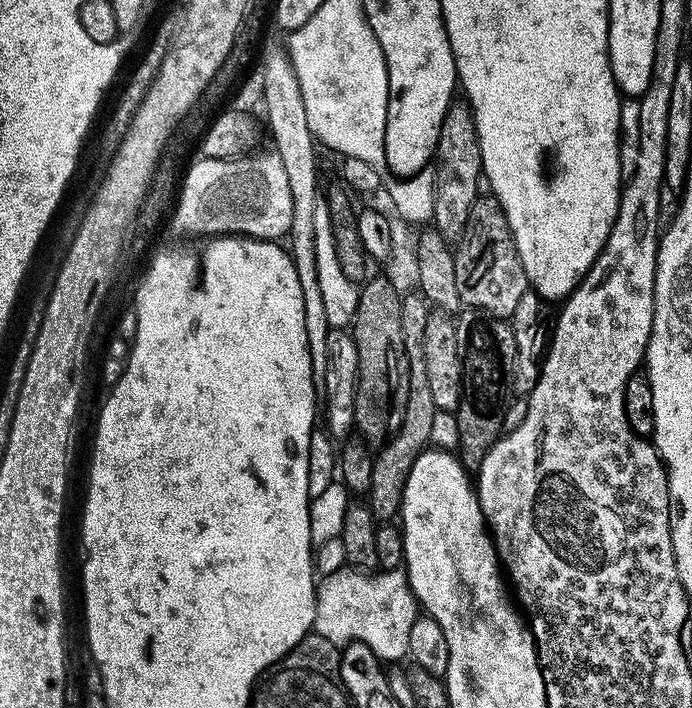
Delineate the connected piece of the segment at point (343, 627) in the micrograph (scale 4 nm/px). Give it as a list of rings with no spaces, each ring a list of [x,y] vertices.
[[[402,566],[383,569],[374,575],[343,568],[321,577],[317,583],[313,631],[339,648],[353,642],[362,643],[383,663],[394,664],[409,655],[410,629],[419,610],[409,588],[409,576]]]

